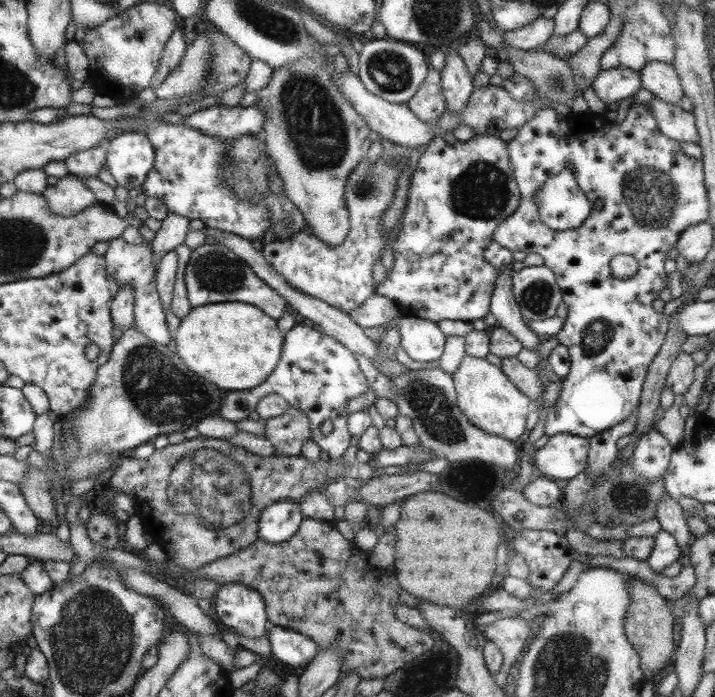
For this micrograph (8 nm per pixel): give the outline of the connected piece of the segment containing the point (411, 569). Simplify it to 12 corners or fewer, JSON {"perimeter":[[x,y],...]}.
{"perimeter":[[438,491],[402,502],[396,579],[467,610],[491,584],[499,526]]}

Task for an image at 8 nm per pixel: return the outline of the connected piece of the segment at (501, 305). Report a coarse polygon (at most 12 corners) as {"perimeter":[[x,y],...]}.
{"perimeter":[[511,265],[498,266],[488,312],[496,325],[538,354],[512,295]]}

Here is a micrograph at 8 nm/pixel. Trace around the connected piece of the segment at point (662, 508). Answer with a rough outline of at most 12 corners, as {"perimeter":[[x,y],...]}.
{"perimeter":[[667,494],[656,505],[660,529],[676,539],[678,549],[689,544],[682,509]]}

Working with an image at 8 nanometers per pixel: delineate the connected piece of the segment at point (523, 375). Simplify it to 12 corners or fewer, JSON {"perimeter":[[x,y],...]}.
{"perimeter":[[516,356],[501,357],[499,368],[529,400],[542,395],[536,372]]}

